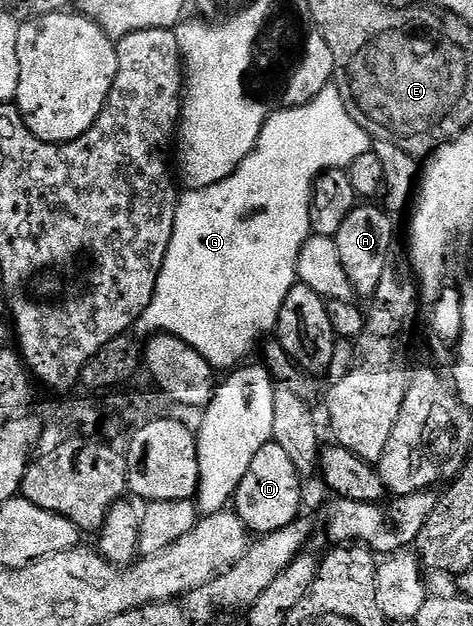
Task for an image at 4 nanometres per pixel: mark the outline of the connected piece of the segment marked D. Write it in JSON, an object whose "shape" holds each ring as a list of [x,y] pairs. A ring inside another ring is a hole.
{"shape":[[[268,443],[260,454],[248,466],[248,474],[244,474],[244,482],[240,482],[238,494],[232,504],[237,514],[254,534],[275,532],[299,519],[302,508],[303,477],[296,470],[292,458],[288,456],[284,446]]]}

